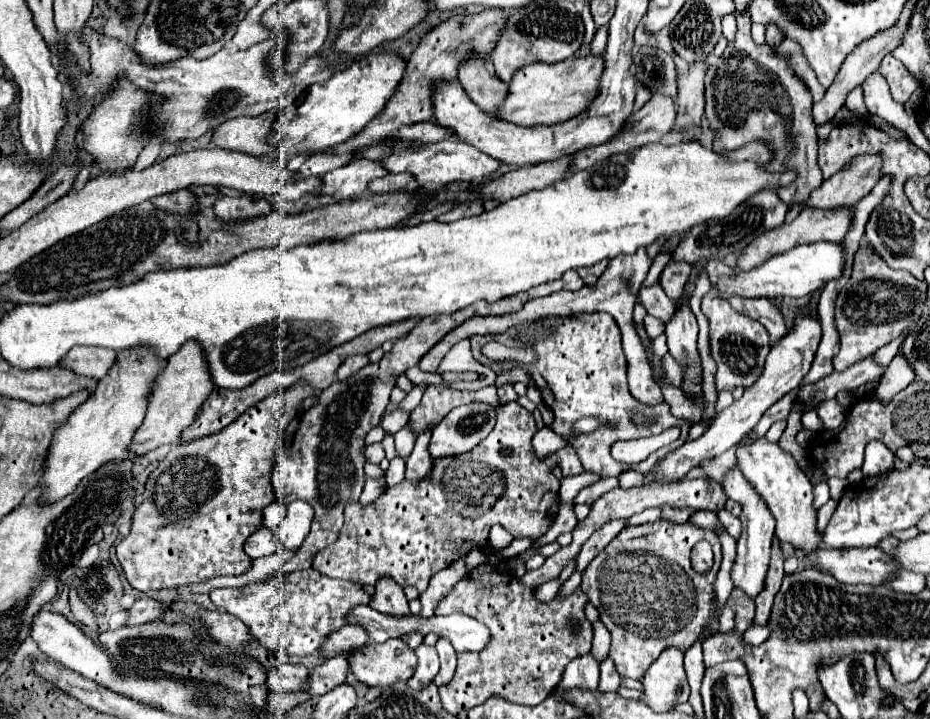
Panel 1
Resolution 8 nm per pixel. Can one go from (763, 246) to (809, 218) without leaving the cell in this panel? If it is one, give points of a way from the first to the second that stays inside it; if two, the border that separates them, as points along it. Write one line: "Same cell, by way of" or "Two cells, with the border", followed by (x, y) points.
Same cell, by way of (784, 231)

